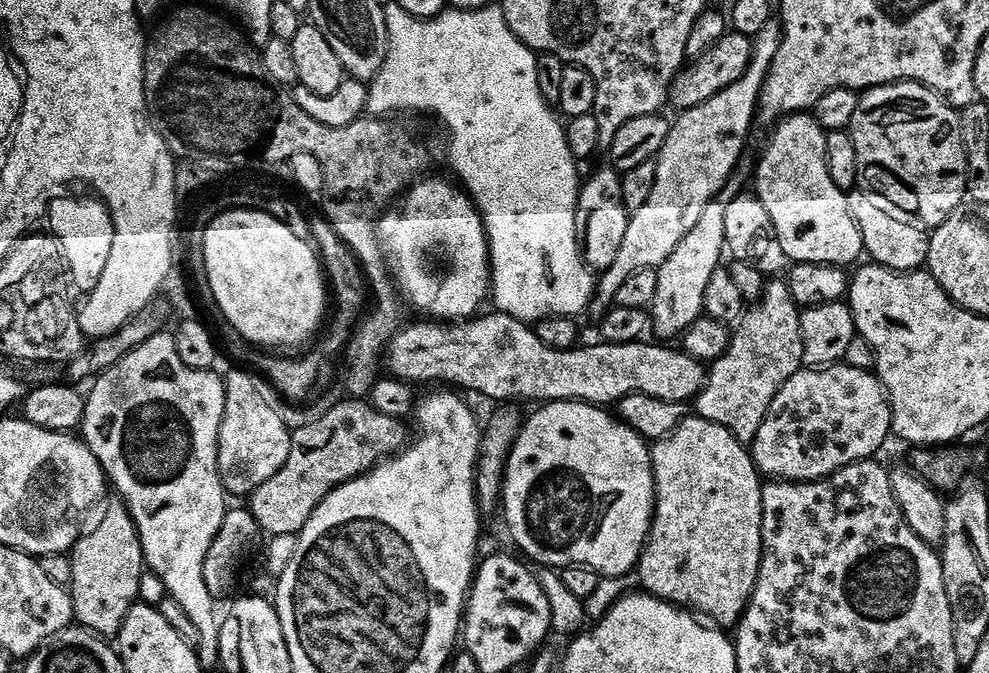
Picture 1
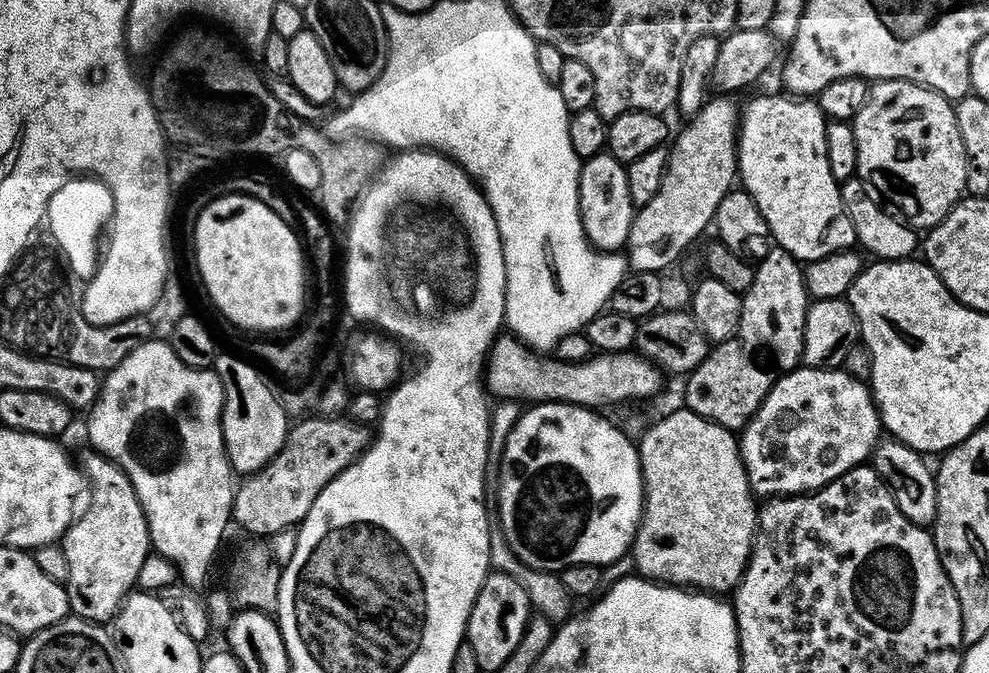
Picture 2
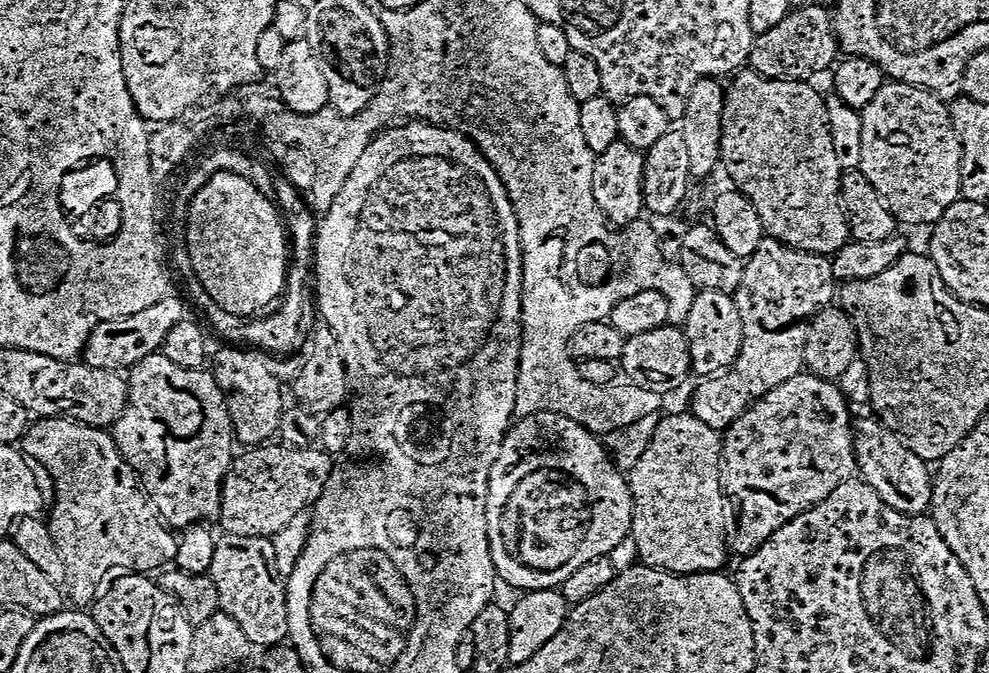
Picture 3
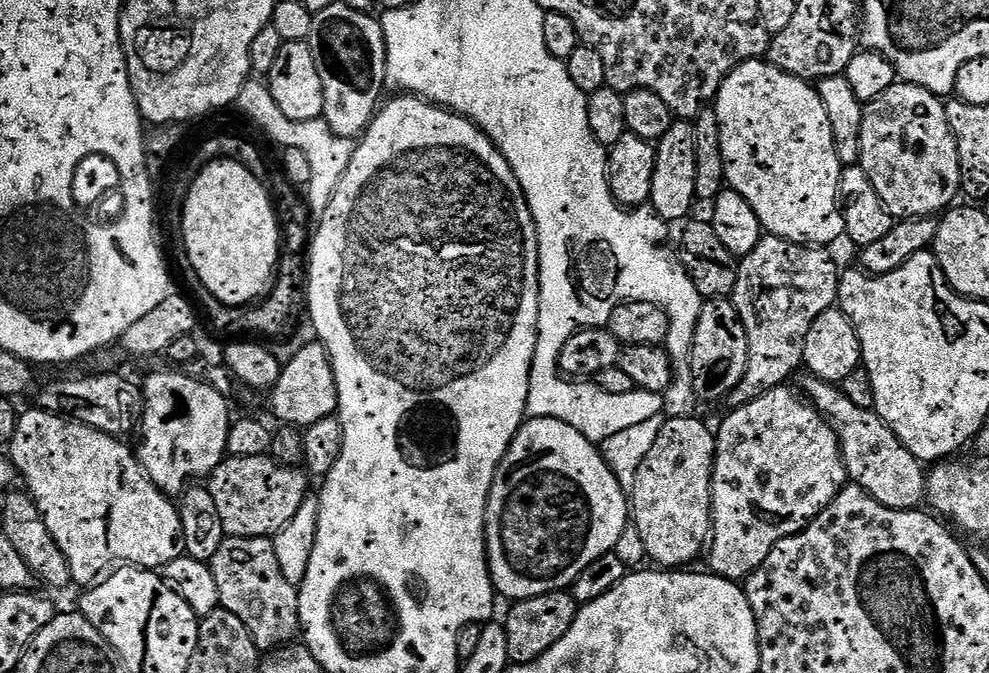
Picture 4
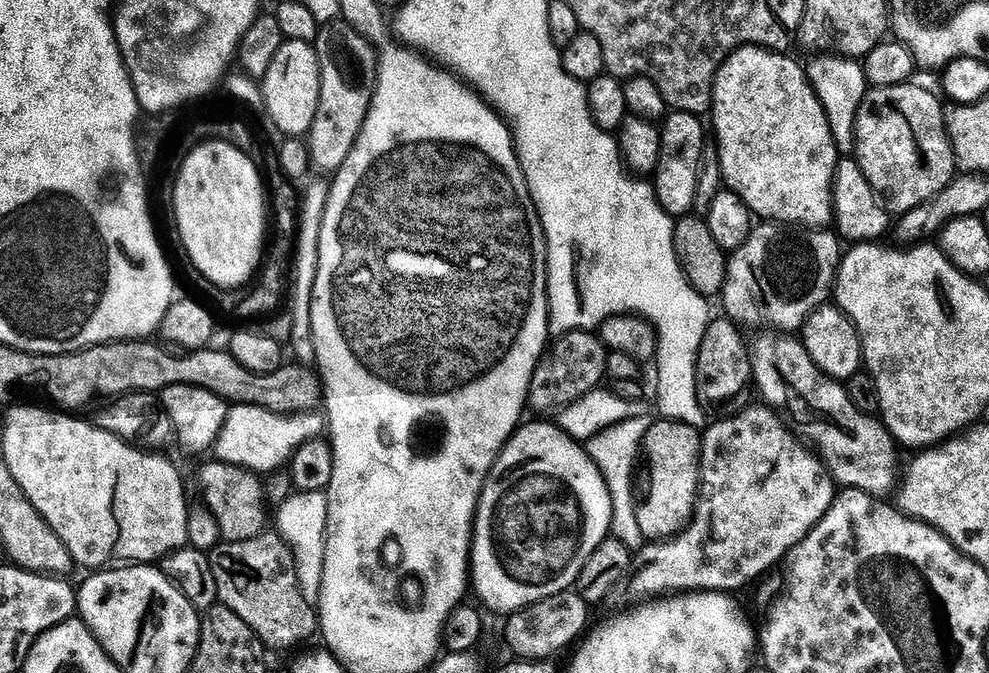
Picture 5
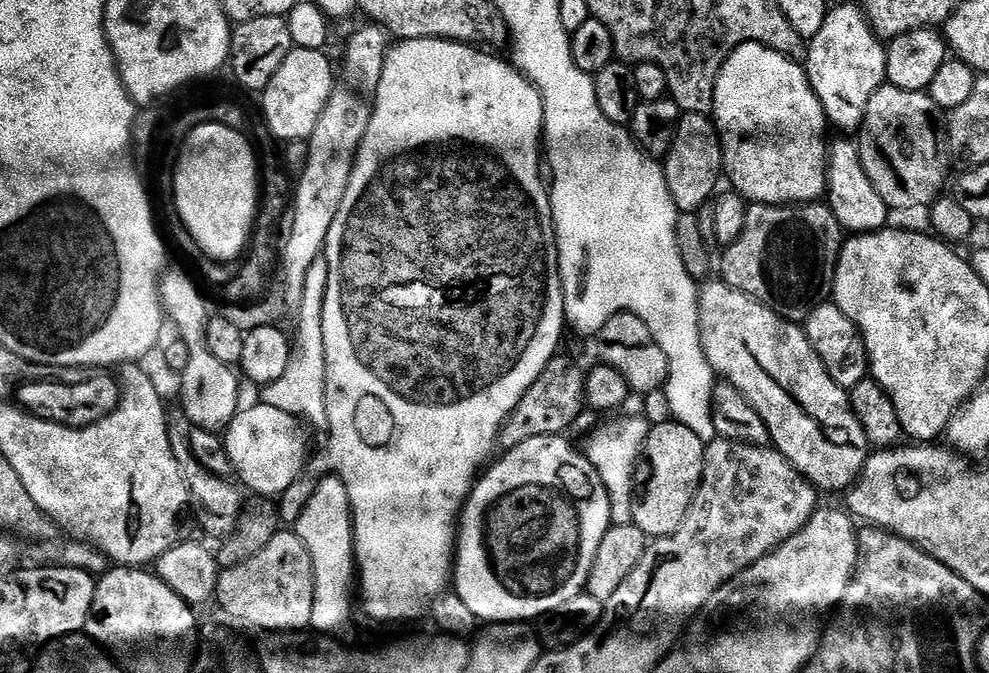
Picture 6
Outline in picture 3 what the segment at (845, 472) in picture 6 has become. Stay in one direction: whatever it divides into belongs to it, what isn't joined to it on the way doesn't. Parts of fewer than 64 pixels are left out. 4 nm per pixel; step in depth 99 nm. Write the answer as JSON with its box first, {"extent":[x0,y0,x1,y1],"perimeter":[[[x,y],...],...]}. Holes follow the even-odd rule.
{"extent":[854,418,932,516],"perimeter":[[[876,418],[871,419],[857,419],[854,424],[854,460],[856,456],[859,475],[875,490],[878,498],[894,511],[905,512],[908,516],[925,515],[932,506],[932,472],[929,461],[918,458],[918,454],[914,454],[914,450],[910,450],[902,437],[887,424]]]}

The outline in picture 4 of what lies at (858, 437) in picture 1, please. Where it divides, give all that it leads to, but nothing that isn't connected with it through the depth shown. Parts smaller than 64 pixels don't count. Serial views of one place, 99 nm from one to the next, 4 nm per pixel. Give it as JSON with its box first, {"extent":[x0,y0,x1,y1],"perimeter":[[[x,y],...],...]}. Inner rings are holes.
{"extent":[707,386,849,581],"perimeter":[[[788,386],[769,387],[757,400],[736,408],[720,424],[716,437],[716,460],[712,463],[712,535],[707,549],[707,567],[724,580],[747,581],[763,566],[770,550],[782,538],[797,536],[808,521],[813,520],[849,483],[844,463],[836,468],[819,468],[828,460],[828,452],[836,452],[838,441],[832,425],[811,403],[805,402]]]}

